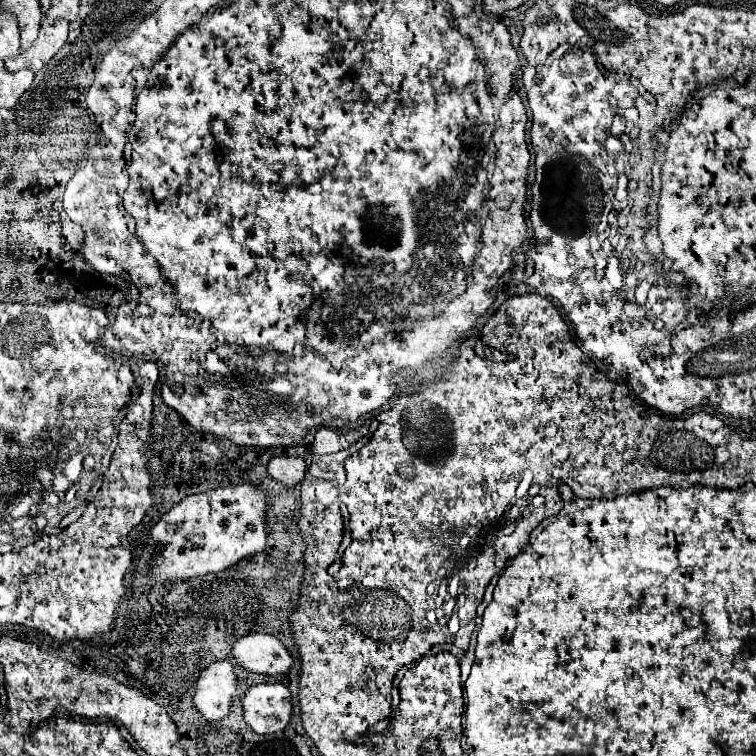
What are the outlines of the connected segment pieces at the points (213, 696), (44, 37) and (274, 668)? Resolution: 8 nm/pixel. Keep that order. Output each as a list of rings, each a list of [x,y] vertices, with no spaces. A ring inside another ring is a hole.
[[[219,660],[219,662],[213,662],[209,664],[201,674],[199,678],[195,680],[195,694],[193,694],[193,706],[195,710],[209,722],[217,722],[221,720],[223,716],[229,714],[231,710],[231,698],[235,696],[235,672],[233,672],[233,666],[231,662],[227,660]]]
[[[55,20],[51,26],[41,26],[39,38],[33,42],[33,46],[21,50],[15,58],[7,58],[5,68],[9,72],[17,72],[23,68],[31,68],[33,72],[37,72],[39,68],[43,68],[65,44],[67,26],[69,26],[67,20]]]
[[[247,634],[231,646],[233,660],[247,672],[257,674],[287,674],[293,658],[279,638],[271,634]]]

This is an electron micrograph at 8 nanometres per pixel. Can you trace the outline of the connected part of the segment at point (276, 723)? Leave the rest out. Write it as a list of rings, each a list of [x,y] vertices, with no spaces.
[[[255,684],[241,698],[243,720],[257,734],[283,730],[291,720],[291,692],[285,684]]]

